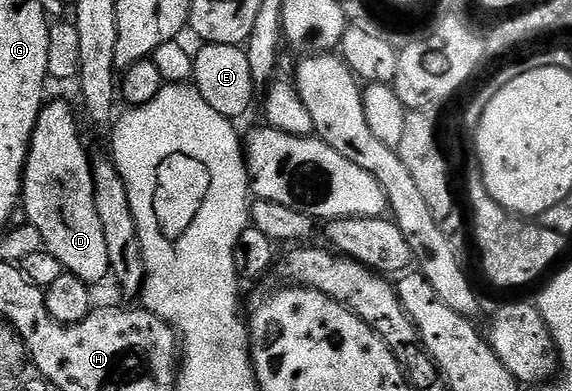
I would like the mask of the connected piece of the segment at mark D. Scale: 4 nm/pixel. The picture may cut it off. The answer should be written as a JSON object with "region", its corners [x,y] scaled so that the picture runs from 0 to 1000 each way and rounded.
{"region":[[[93,258],[72,271],[61,335],[54,345],[51,394],[44,409],[44,450],[37,458],[40,545],[72,593],[70,624],[86,639],[110,680],[115,698],[145,714],[149,726],[168,734],[182,708],[192,706],[187,662],[187,611],[180,604],[180,570],[173,570],[173,540],[166,529],[166,468],[159,399],[142,363],[142,330],[135,322],[135,289],[114,258]]]}

